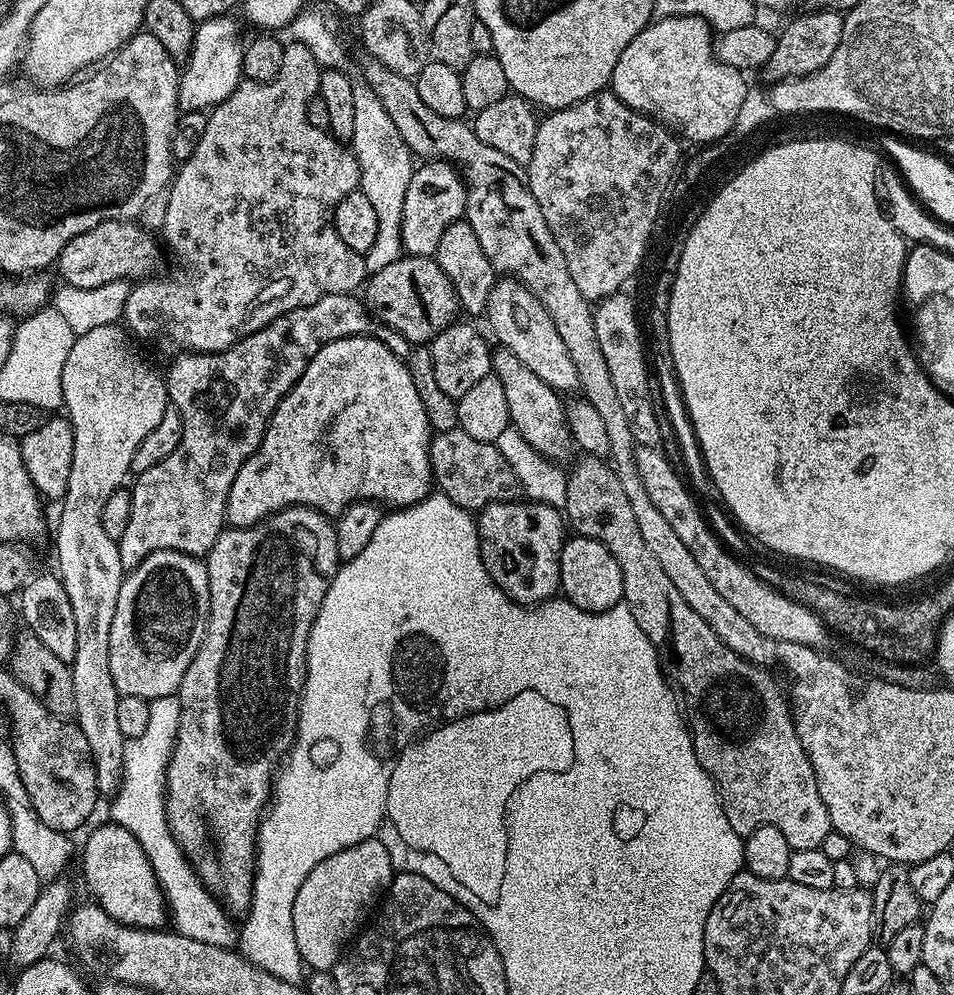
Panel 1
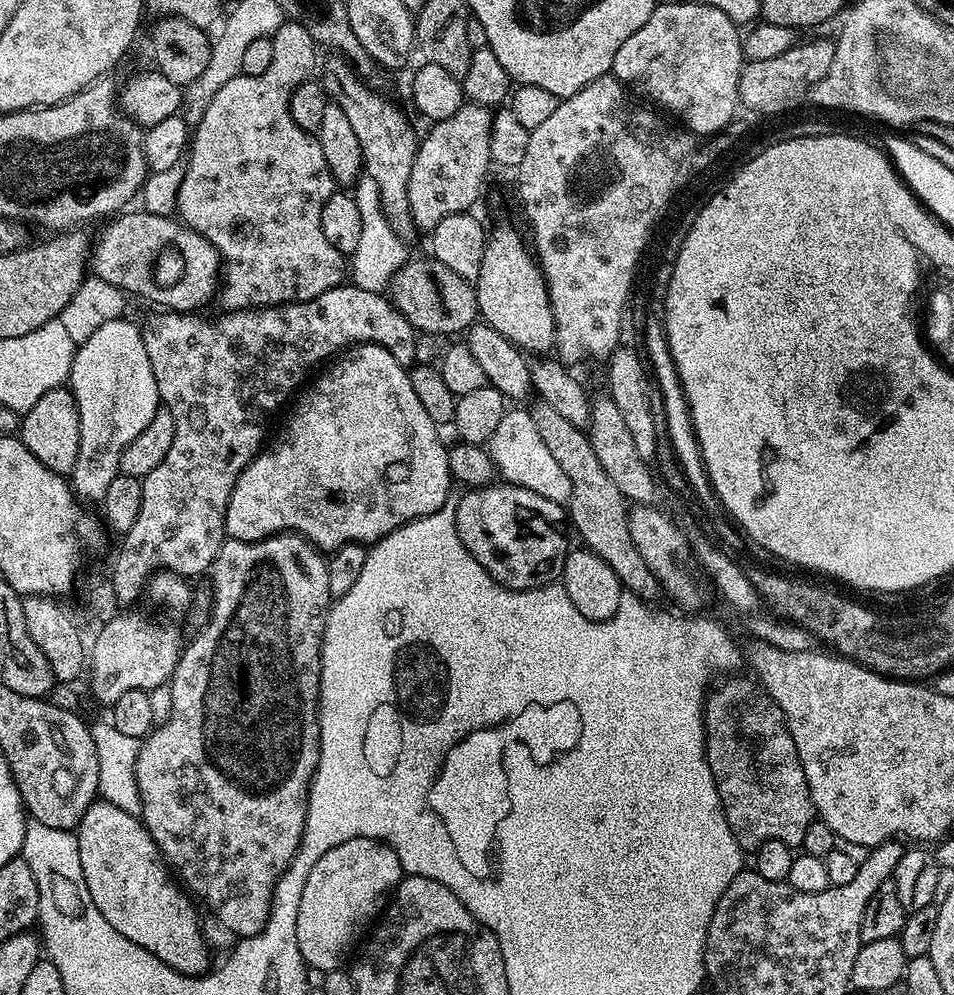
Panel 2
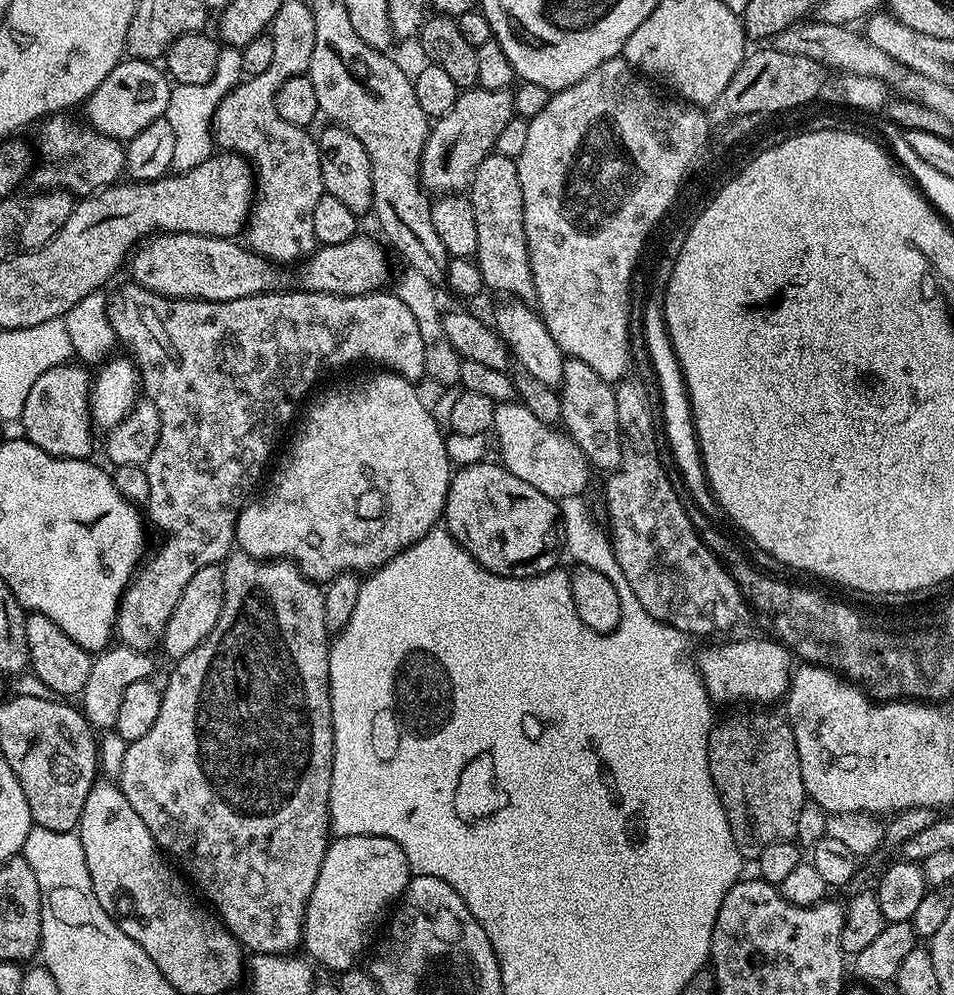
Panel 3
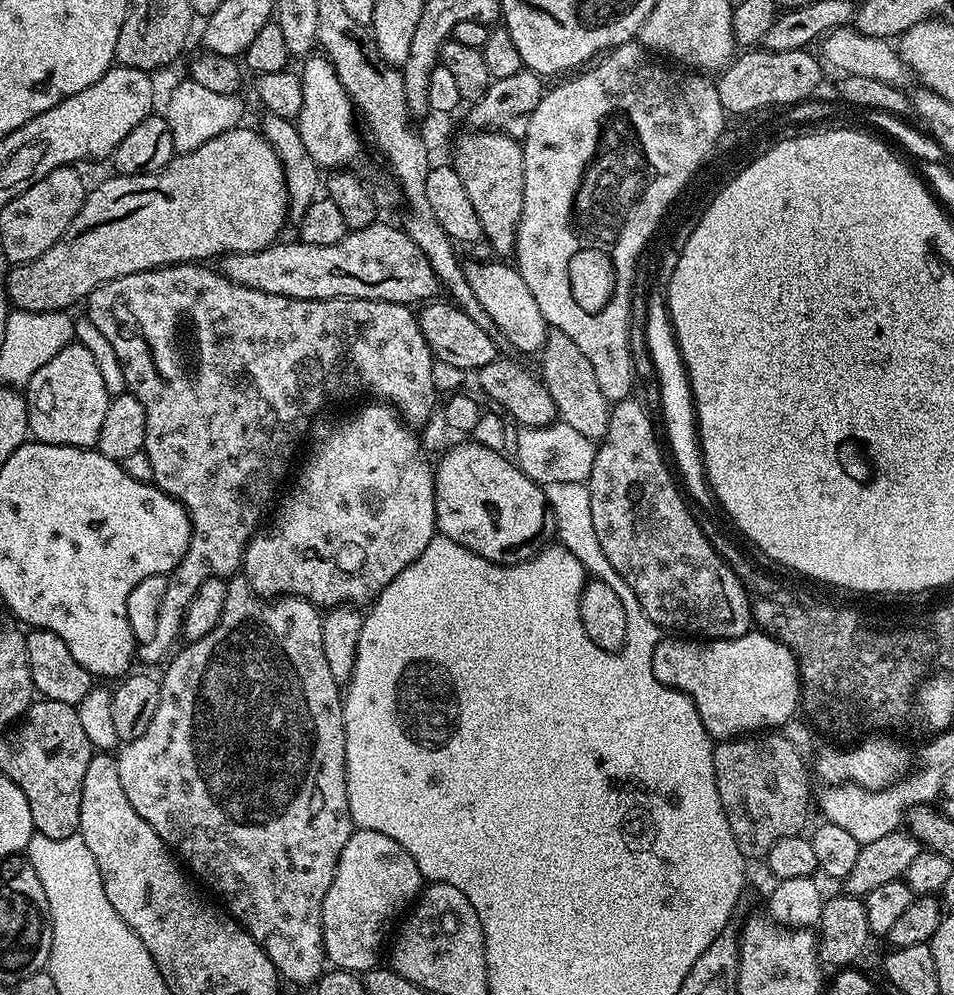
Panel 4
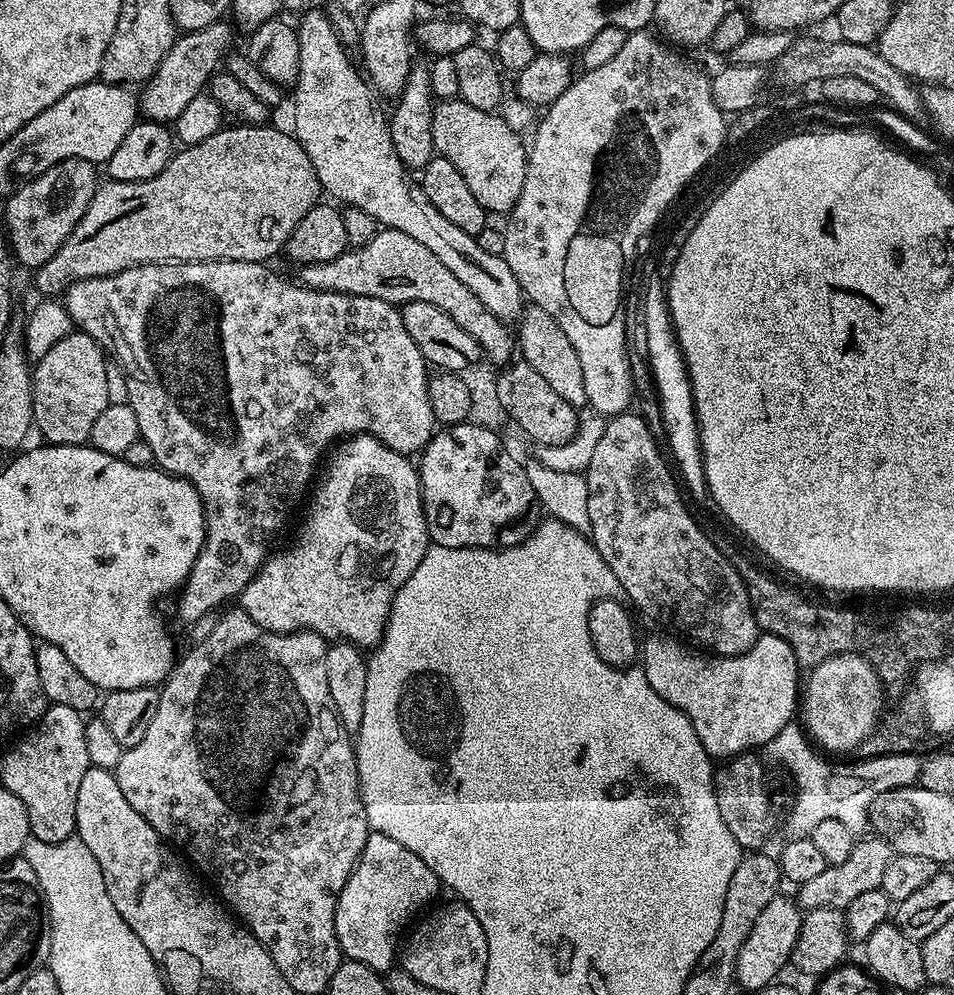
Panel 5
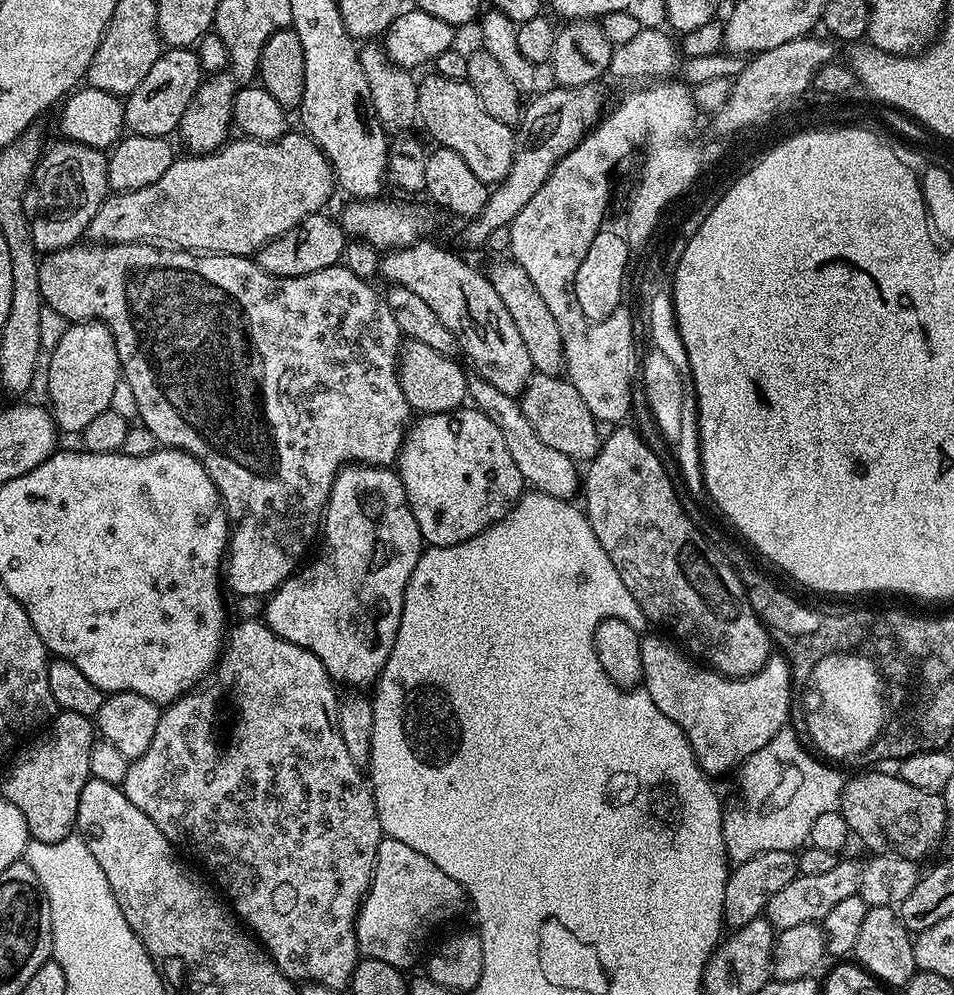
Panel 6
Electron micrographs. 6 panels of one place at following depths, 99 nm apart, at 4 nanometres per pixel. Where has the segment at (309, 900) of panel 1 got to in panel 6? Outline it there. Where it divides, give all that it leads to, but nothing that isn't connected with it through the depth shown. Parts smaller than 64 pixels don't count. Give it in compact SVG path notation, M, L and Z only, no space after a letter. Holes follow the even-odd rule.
M381 839L372 884L356 918L356 941L361 957L408 970L419 958L420 943L427 938L428 931L464 911L467 913L469 908L470 901L464 888L454 882L450 874L442 874L430 858L406 846L406 842Z

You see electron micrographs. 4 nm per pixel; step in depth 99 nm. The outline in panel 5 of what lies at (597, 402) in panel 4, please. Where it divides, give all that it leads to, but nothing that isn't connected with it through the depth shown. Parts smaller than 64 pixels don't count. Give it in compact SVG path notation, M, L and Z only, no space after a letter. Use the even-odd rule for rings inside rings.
M533 303L525 307L519 317L519 324L518 352L519 355L524 355L521 356L523 363L534 366L534 370L538 370L538 374L542 374L542 379L554 389L554 394L566 398L566 402L573 404L576 409L583 409L588 403L588 398L586 385L582 382L582 362L578 359L579 354L575 352L570 338L566 338L562 326L558 326L558 322L554 322L554 318L546 314L542 306Z

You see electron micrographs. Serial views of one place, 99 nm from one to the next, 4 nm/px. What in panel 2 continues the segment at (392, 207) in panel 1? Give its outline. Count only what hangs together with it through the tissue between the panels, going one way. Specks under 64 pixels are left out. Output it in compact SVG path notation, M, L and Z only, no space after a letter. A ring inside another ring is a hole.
M367 174L361 175L354 185L354 195L358 202L358 210L362 214L362 239L358 241L356 249L350 253L350 280L362 290L383 293L391 285L394 274L398 274L400 267L408 263L409 245L402 238L398 238L390 222L386 222L386 214L382 210L382 202L374 178Z

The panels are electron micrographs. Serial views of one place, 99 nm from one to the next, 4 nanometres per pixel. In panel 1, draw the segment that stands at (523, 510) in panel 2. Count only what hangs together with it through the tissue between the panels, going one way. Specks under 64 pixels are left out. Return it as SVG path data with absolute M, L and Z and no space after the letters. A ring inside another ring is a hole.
M517 498L488 504L475 517L476 533L480 536L480 557L492 581L518 604L543 604L560 592L560 551L566 539L566 520L561 509L535 500Z

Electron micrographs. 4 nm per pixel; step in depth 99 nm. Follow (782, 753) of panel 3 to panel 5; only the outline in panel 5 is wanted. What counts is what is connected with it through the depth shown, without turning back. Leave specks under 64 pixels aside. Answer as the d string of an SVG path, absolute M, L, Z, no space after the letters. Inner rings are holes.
M745 754L731 757L724 769L715 773L718 810L722 813L730 834L739 842L741 849L760 850L776 828L776 812L772 809L772 796L768 793L768 772L759 755Z

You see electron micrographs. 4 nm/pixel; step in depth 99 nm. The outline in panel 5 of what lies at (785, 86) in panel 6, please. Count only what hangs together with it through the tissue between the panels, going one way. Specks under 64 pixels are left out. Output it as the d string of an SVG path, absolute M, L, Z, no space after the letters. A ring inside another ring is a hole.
M839 38L833 40L800 40L793 39L790 50L783 54L781 60L780 76L789 83L800 83L800 81L825 80L826 78L862 78L869 86L874 86L877 97L889 109L900 113L908 120L920 122L925 119L923 103L918 99L918 92L915 92L913 81L902 70L897 70L895 66L890 66L886 58L871 44L855 44L846 42Z

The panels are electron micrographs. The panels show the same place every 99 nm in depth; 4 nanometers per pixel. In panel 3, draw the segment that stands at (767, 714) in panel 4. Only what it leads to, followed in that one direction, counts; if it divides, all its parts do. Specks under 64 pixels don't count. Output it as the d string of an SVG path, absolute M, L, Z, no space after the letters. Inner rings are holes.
M772 638L764 640L732 640L729 644L716 644L713 648L704 648L700 657L695 657L696 671L699 672L702 682L708 691L708 697L717 705L724 704L727 700L757 700L757 705L772 706L775 700L783 701L788 695L788 686L792 683L793 665L788 665L790 660L789 649Z

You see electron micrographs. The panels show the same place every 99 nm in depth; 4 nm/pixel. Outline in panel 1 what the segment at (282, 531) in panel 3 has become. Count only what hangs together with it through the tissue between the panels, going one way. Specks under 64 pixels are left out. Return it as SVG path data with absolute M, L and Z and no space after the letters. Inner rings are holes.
M370 334L338 338L334 342L324 344L322 350L318 350L318 354L314 354L314 358L310 358L302 378L298 378L296 385L285 394L272 417L268 419L268 429L264 431L264 437L258 450L245 462L242 470L238 470L238 474L230 486L230 494L226 502L227 523L233 528L249 528L257 524L258 521L266 520L284 508L293 506L313 508L329 518L335 518L344 509L355 504L357 500L371 500L381 506L389 504L387 507L392 510L408 508L412 504L417 504L419 500L426 499L434 488L430 454L428 453L429 439L430 427L425 407L422 406L422 400L414 388L414 378L410 376L410 370L407 369L405 361L393 354L381 340Z

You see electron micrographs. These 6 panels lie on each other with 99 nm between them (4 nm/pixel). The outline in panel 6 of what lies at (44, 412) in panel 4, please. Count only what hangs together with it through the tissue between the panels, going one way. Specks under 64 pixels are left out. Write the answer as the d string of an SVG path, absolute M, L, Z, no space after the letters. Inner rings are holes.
M81 320L79 322L69 323L66 334L62 334L62 338L58 341L58 346L54 346L50 350L49 358L46 360L46 368L48 364L48 400L47 403L50 405L50 411L53 420L56 421L57 429L61 433L64 432L76 432L76 434L83 433L84 427L87 426L90 421L94 418L98 418L98 414L109 411L112 406L112 399L114 398L114 386L118 386L118 382L122 378L120 371L120 359L118 358L118 346L114 342L114 334L104 325L101 320Z

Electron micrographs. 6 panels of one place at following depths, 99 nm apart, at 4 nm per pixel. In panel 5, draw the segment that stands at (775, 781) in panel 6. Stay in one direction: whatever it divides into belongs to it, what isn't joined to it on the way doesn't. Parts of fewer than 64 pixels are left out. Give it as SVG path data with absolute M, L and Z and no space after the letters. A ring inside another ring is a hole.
M796 722L785 726L768 743L766 752L792 775L796 783L796 797L792 800L792 813L788 816L788 828L793 837L811 837L814 826L818 826L818 822L826 822L826 818L838 818L838 822L846 822L852 832L863 833L863 828L867 829L870 824L874 798L895 788L913 787L920 779L922 763L921 757L916 754L894 754L840 762L844 764L831 768L823 760L825 757L810 743L804 728Z

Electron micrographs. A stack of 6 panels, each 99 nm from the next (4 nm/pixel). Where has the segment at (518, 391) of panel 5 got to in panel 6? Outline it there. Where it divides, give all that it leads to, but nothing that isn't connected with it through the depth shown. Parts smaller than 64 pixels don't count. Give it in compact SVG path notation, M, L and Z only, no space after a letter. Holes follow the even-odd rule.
M533 371L518 399L522 414L526 414L530 426L534 426L534 434L538 434L546 446L577 462L590 462L600 453L602 432L596 429L598 421L590 414L590 406L582 402L582 394L578 394L563 375L551 376Z

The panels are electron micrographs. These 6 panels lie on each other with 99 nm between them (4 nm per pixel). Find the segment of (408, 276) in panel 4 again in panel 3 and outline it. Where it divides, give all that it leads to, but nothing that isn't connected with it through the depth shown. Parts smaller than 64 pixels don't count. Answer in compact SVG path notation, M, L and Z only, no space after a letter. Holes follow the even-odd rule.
M189 232L153 234L136 245L131 257L131 279L140 287L173 296L176 300L230 302L234 298L263 296L281 287L284 276L279 267L264 256L227 236L203 236ZM357 234L346 242L326 244L317 247L311 256L303 261L304 269L300 272L299 287L305 292L329 292L335 296L361 296L367 292L378 292L385 287L384 279L388 276L388 260L384 252L368 236Z

